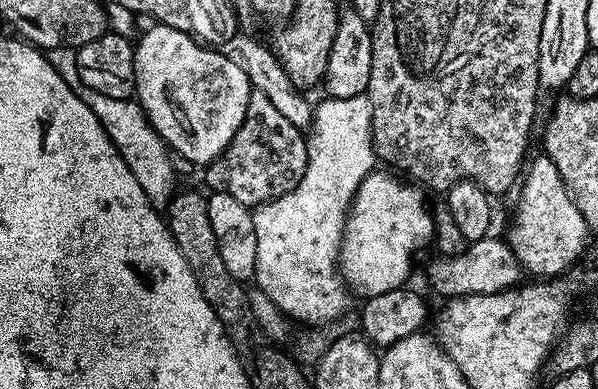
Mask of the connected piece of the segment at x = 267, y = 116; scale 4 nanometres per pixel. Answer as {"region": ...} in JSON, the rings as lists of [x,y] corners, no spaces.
{"region":[[[253,90],[250,101],[246,105],[246,117],[234,133],[230,145],[213,163],[207,164],[204,179],[209,183],[212,191],[225,191],[230,193],[237,201],[242,201],[250,209],[255,209],[261,203],[269,203],[272,199],[282,197],[282,193],[290,193],[298,181],[302,181],[302,173],[306,173],[308,164],[308,145],[302,131],[286,121],[274,105],[270,103],[265,93]]]}

